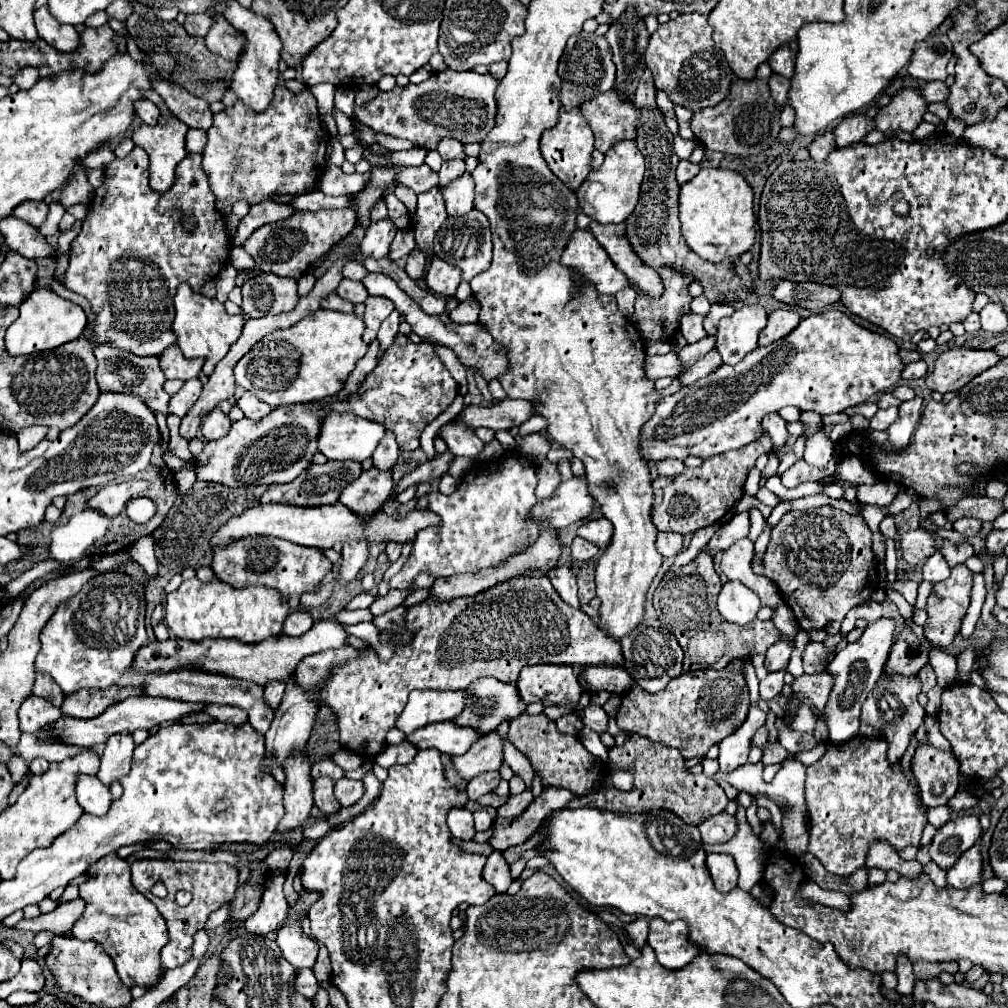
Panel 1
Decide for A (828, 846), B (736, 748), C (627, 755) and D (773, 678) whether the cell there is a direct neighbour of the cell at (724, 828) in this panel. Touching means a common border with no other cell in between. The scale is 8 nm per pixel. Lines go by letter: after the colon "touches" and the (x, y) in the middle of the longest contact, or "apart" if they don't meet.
A: apart
B: apart
C: touches (710, 816)
D: apart

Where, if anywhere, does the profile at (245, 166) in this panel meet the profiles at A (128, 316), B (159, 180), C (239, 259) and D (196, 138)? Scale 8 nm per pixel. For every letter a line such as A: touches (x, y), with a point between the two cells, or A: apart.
A: touches (207, 178)
B: apart
C: apart
D: touches (206, 142)

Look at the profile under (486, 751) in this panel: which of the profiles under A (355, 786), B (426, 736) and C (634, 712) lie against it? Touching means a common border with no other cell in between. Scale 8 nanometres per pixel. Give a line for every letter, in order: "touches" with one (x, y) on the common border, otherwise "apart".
A: apart
B: touches (469, 749)
C: apart

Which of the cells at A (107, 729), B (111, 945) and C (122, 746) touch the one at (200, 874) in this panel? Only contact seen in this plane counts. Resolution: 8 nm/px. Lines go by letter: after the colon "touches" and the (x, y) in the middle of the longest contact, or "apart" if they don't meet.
A: apart
B: touches (156, 909)
C: apart

